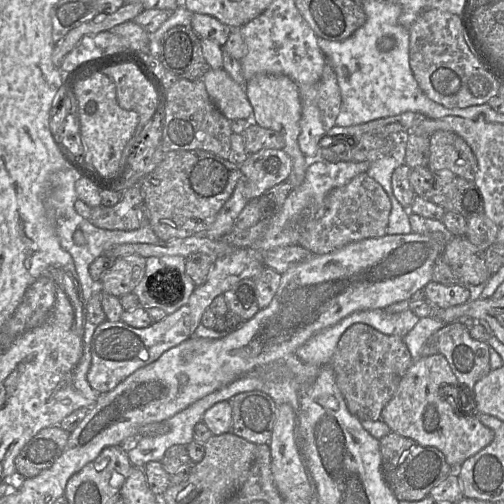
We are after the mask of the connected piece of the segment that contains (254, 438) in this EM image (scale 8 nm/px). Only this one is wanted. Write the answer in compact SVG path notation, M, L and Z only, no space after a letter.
M260 390L242 392L229 400L232 406L231 432L256 445L269 444L278 405Z

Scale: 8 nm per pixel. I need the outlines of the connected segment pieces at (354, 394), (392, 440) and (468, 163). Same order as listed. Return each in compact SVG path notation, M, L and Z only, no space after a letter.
M358 323L340 337L330 366L349 412L359 421L376 421L413 362L403 338L382 334L366 324Z
M392 431L379 440L379 446L384 480L399 501L424 499L429 496L432 488L455 470L437 448L421 446L416 441Z
M439 130L430 135L429 146L429 169L449 170L474 181L478 171L477 159L463 138L453 132Z

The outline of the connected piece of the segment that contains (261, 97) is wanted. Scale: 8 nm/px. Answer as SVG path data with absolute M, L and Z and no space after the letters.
M257 74L246 81L244 88L247 98L253 107L252 122L278 132L284 138L285 147L283 150L292 159L292 172L288 178L288 182L292 188L298 187L305 179L311 160L301 151L298 142L301 132L302 104L297 85L289 77L284 75Z

